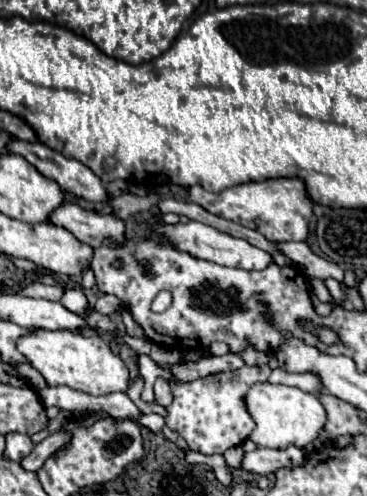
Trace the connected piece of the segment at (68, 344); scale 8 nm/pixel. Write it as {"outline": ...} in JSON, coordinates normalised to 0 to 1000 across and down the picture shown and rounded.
{"outline":[[[90,665],[79,677],[52,681],[46,702],[79,726],[79,734],[123,758],[134,778],[188,778],[248,798],[351,790],[357,758],[346,738],[319,714],[308,714],[302,698],[270,673],[226,677],[177,665]]]}

